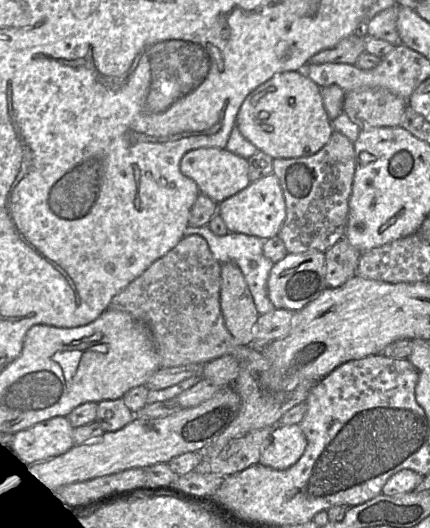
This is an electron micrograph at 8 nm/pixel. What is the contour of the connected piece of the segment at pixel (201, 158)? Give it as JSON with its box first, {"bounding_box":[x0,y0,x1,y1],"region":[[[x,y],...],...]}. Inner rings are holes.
{"bounding_box":[180,148,250,203],"region":[[[200,148],[186,153],[180,162],[181,172],[193,179],[200,190],[216,203],[238,193],[250,184],[247,159],[225,148]]]}

